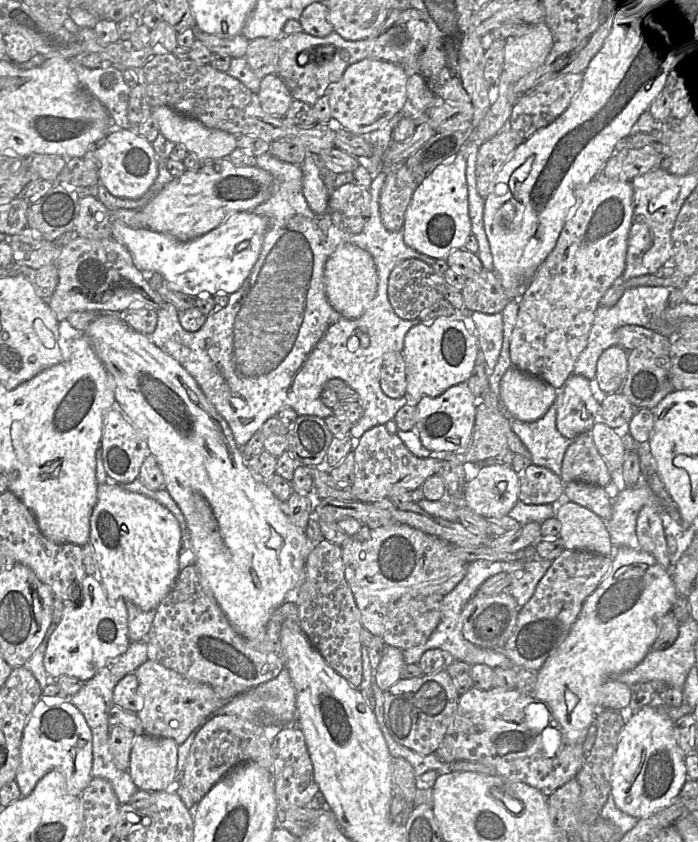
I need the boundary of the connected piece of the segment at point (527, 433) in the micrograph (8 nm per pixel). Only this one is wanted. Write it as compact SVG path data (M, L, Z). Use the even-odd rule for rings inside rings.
M560 388L548 411L534 422L511 419L511 429L529 451L531 463L546 467L558 476L562 473L565 451L575 441L564 437L556 428L557 409L562 399Z

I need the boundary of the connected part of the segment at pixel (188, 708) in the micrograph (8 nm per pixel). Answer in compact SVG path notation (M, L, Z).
M147 660L132 673L137 676L138 692L143 702L141 710L136 713L143 733L171 738L178 745L208 716L228 702L221 699L209 685L191 681L155 661Z

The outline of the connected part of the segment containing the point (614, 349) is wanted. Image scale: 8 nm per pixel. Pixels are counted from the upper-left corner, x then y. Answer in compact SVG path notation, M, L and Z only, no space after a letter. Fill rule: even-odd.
M620 345L608 347L598 359L595 388L604 394L619 392L628 369L628 352Z

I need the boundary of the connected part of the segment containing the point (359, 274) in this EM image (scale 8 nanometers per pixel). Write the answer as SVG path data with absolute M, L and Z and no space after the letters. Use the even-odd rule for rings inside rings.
M354 244L337 247L325 264L325 288L332 307L348 319L359 318L370 305L377 290L377 270L369 252Z

